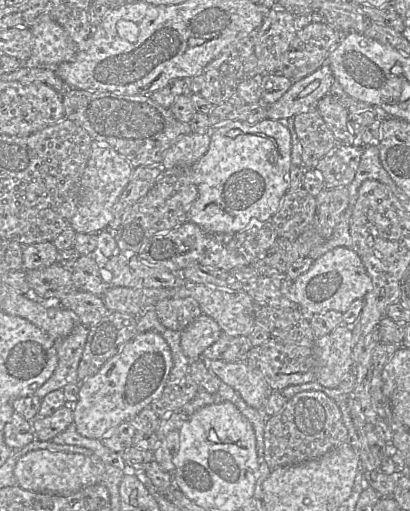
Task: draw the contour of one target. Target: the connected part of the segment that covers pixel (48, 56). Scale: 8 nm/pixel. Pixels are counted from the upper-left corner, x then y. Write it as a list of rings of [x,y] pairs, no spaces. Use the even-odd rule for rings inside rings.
[[[42,16],[30,28],[33,65],[55,67],[71,61],[78,50],[67,31],[49,16]]]

